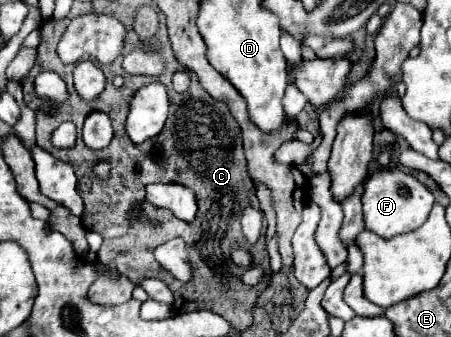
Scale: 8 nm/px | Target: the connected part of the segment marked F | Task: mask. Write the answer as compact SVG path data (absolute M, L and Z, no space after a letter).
M379 170L371 174L365 182L365 192L361 200L363 200L365 228L383 238L393 238L397 234L405 234L419 228L427 220L435 204L433 194L415 176L403 170Z

